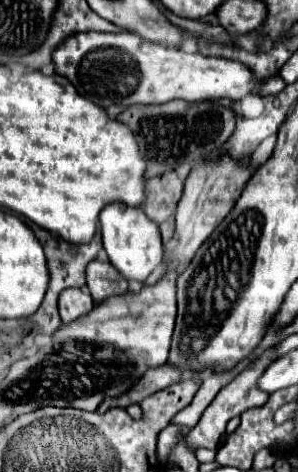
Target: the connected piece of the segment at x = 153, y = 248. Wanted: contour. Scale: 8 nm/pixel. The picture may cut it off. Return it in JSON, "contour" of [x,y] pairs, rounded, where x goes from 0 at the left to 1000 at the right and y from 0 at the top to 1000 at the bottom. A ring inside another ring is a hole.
{"contour":[[[372,430],[359,434],[332,456],[339,498],[346,498],[346,523],[359,532],[359,544],[372,561],[419,587],[453,595],[487,595],[520,566],[540,561],[547,549],[547,515],[534,481],[493,464],[480,443],[426,439],[413,430]]]}

